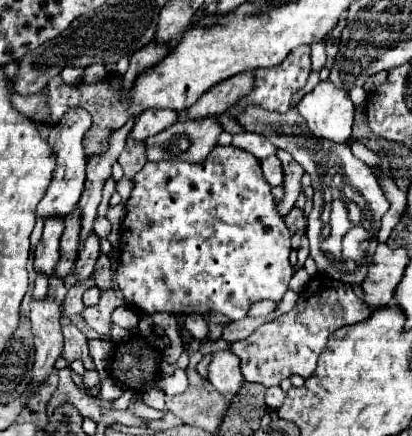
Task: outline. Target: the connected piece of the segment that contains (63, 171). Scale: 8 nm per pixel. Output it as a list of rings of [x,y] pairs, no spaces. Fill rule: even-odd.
[[[70,107],[62,121],[58,125],[54,125],[50,129],[50,135],[48,135],[48,143],[52,143],[54,151],[56,151],[56,169],[52,173],[52,183],[44,195],[44,199],[40,201],[36,213],[38,217],[66,217],[74,211],[80,195],[82,195],[82,189],[84,189],[84,179],[86,179],[86,155],[84,155],[84,135],[86,131],[92,127],[92,115],[82,109],[82,107]]]

